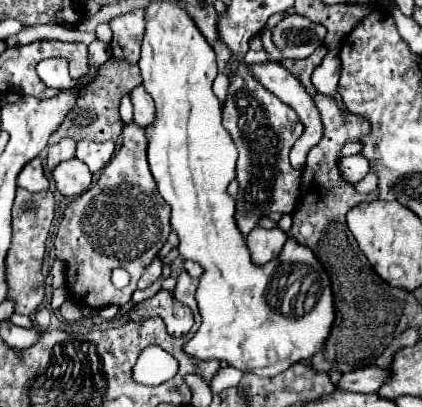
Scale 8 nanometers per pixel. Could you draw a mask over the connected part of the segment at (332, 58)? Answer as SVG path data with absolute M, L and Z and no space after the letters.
M330 49L324 57L324 61L314 69L312 73L312 83L320 93L326 93L330 97L335 97L338 86L338 73L342 65L338 61L338 49Z

